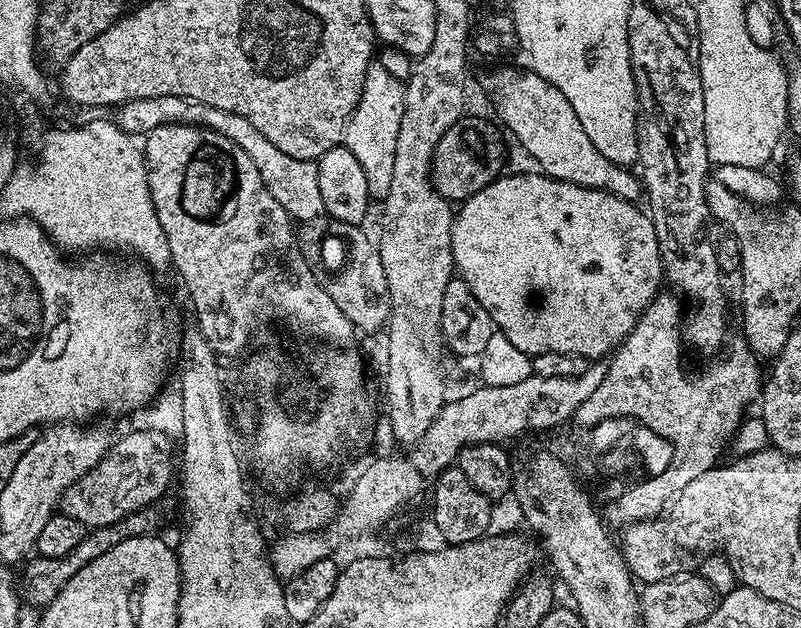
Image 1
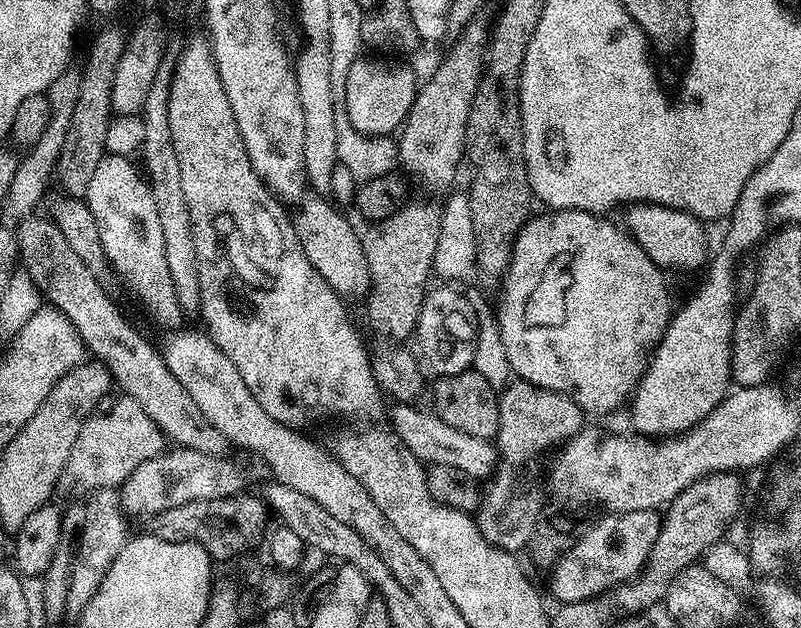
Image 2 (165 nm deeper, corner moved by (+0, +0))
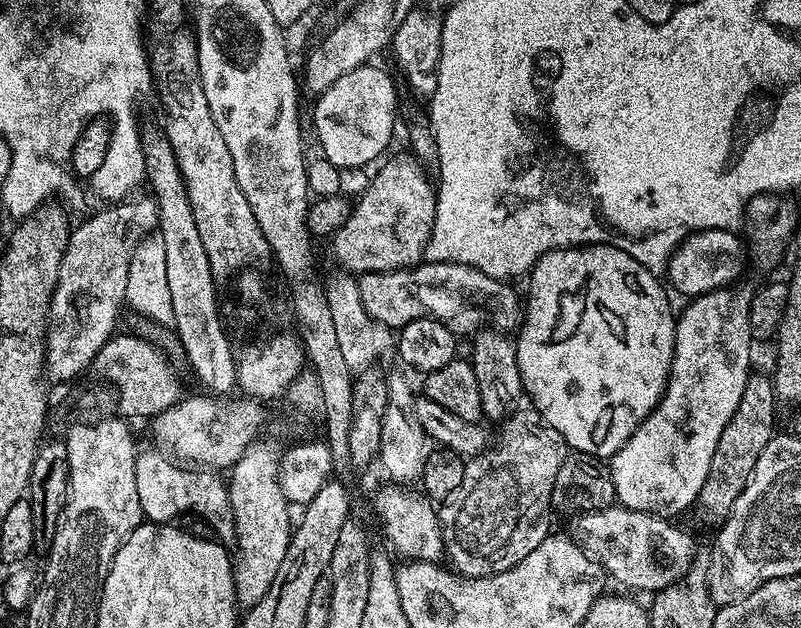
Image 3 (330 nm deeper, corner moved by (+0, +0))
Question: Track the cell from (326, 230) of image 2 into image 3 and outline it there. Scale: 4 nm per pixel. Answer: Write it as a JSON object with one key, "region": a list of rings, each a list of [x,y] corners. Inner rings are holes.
{"region":[[[421,262],[415,267],[393,272],[366,272],[359,281],[366,314],[393,330],[405,328],[410,322],[428,316],[445,324],[457,337],[468,338],[489,322],[501,330],[512,330],[522,320],[522,300],[508,285],[511,283],[496,280],[465,264]]]}

